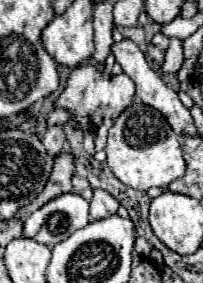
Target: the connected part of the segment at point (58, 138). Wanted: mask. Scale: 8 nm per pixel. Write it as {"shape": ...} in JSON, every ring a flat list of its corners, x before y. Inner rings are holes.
{"shape":[[57,124,57,126,49,126,47,128,47,132,45,132,45,136,43,136,43,144,45,144,45,148,47,148,47,152,51,154,51,156,57,156,59,152,63,152,63,148,65,148,65,132,63,132,63,126,61,124]]}

